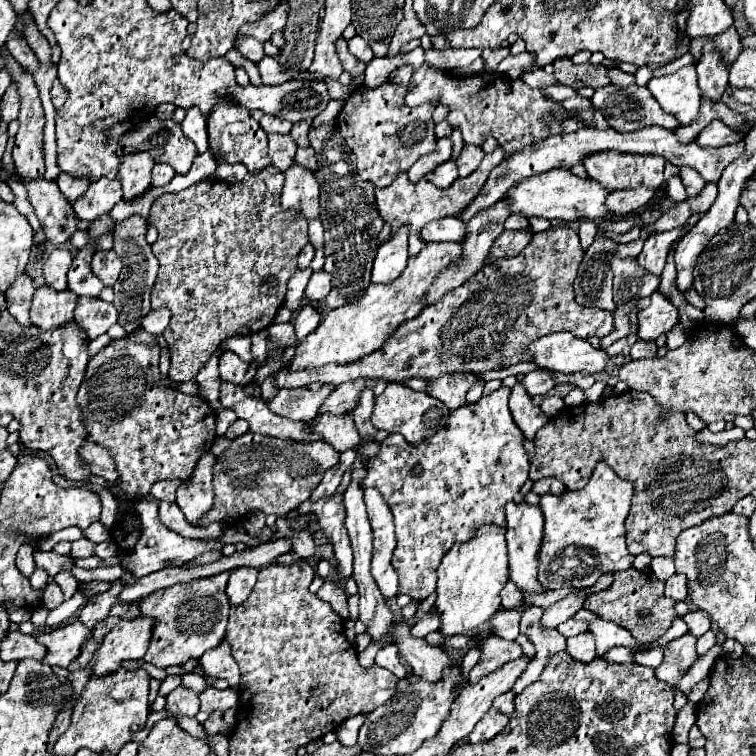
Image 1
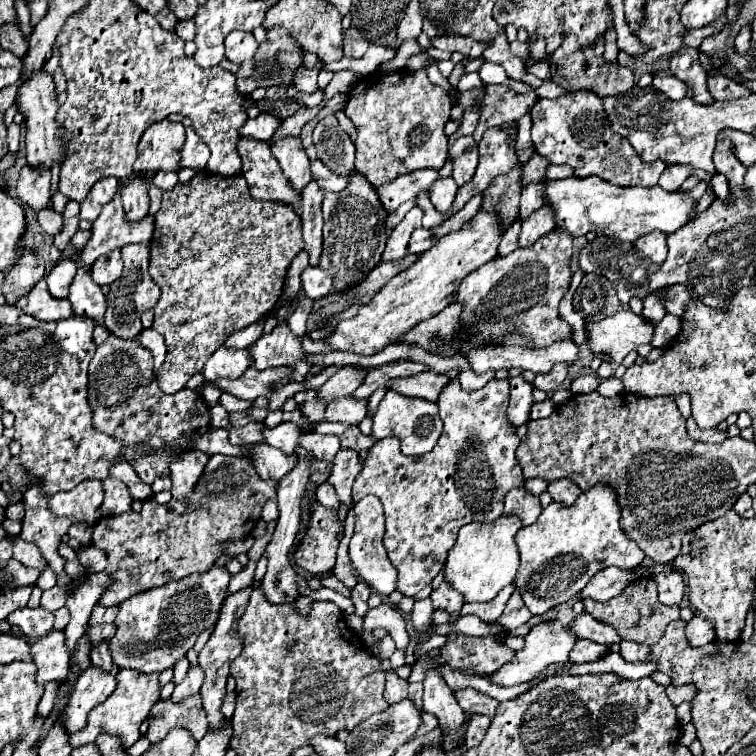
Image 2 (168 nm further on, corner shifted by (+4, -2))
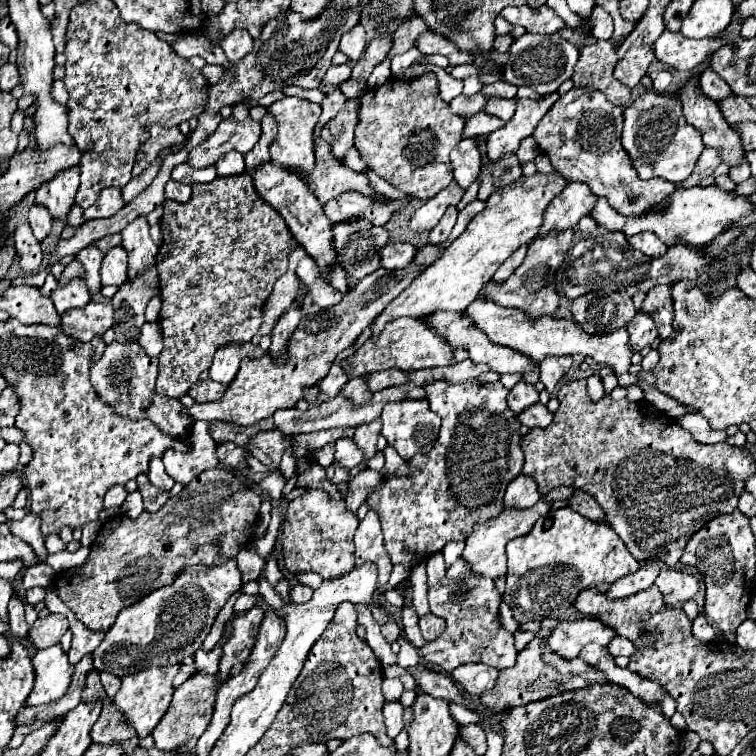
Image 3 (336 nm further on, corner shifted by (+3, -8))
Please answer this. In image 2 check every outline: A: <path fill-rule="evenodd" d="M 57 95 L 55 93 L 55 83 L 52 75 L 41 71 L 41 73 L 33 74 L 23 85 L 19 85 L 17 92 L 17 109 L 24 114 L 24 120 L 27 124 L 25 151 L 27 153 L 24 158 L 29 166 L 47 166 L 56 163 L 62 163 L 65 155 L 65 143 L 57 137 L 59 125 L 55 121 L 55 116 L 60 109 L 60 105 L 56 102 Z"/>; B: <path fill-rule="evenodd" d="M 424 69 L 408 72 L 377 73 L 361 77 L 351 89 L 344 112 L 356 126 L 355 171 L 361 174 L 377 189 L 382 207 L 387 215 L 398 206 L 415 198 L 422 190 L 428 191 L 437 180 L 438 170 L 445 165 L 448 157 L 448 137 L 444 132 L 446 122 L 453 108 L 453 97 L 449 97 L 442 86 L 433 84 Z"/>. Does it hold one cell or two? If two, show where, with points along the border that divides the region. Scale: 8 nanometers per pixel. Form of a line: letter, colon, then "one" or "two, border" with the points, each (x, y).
A: one
B: two, border (438, 169), (432, 167), (415, 169), (392, 179), (386, 184), (382, 184), (377, 189)

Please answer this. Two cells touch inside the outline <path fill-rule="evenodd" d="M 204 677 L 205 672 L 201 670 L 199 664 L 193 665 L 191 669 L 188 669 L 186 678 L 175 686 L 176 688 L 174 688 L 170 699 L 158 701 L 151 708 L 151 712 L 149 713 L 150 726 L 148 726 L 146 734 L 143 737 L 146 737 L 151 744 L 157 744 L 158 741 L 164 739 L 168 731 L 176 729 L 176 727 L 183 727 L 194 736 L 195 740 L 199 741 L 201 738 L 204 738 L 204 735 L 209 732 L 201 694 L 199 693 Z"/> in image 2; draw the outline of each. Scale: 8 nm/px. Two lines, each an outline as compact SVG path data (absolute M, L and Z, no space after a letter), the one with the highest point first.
M199 664L193 665L191 669L188 669L186 678L176 685L174 692L170 696L173 704L180 704L188 697L192 697L193 694L199 694L203 680L205 677L205 672L201 670Z
M200 693L193 694L180 704L173 704L171 699L156 702L149 713L149 723L143 737L151 744L157 744L176 727L187 729L197 741L209 732Z

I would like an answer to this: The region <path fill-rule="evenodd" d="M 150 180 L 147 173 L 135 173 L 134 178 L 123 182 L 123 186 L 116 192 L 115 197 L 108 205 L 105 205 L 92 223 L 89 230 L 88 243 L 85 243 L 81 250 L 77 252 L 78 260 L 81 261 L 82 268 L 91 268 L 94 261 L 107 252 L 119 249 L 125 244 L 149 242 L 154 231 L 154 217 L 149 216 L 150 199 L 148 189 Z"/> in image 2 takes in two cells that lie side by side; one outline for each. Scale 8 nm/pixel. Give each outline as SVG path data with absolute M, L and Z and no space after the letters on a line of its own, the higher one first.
M145 172L135 173L134 178L123 182L123 186L120 188L120 197L128 220L138 221L148 215L150 207L149 185L150 180L147 179Z
M120 189L92 223L88 243L77 252L82 268L91 268L94 261L125 244L149 242L154 231L154 217L146 215L138 221L128 220L120 197Z

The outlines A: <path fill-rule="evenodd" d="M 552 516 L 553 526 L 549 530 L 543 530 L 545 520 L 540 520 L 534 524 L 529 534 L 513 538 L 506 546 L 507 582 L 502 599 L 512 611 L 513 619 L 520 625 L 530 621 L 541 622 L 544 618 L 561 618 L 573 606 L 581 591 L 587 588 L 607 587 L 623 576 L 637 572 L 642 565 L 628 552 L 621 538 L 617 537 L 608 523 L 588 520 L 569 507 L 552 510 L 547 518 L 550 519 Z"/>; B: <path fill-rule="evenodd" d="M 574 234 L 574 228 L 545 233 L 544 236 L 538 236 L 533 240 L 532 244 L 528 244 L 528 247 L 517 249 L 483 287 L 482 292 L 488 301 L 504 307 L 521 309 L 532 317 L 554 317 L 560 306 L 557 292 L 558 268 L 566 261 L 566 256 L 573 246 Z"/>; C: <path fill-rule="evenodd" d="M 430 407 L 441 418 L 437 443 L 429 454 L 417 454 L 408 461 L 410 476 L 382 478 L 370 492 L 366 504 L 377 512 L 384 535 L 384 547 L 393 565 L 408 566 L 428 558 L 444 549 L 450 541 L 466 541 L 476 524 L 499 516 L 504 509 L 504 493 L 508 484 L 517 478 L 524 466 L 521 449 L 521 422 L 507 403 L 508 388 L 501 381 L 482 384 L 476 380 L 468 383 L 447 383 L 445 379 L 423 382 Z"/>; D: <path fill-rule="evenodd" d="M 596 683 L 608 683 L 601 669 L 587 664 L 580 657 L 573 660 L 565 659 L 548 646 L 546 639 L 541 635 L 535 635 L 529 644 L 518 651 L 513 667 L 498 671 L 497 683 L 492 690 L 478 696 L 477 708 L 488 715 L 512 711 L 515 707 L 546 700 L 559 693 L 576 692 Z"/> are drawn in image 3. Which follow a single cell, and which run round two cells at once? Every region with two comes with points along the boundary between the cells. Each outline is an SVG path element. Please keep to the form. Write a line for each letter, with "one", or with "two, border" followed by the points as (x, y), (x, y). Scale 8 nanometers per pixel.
A: one
B: two, border (528, 247), (521, 263), (503, 282), (489, 281)
C: one
D: one

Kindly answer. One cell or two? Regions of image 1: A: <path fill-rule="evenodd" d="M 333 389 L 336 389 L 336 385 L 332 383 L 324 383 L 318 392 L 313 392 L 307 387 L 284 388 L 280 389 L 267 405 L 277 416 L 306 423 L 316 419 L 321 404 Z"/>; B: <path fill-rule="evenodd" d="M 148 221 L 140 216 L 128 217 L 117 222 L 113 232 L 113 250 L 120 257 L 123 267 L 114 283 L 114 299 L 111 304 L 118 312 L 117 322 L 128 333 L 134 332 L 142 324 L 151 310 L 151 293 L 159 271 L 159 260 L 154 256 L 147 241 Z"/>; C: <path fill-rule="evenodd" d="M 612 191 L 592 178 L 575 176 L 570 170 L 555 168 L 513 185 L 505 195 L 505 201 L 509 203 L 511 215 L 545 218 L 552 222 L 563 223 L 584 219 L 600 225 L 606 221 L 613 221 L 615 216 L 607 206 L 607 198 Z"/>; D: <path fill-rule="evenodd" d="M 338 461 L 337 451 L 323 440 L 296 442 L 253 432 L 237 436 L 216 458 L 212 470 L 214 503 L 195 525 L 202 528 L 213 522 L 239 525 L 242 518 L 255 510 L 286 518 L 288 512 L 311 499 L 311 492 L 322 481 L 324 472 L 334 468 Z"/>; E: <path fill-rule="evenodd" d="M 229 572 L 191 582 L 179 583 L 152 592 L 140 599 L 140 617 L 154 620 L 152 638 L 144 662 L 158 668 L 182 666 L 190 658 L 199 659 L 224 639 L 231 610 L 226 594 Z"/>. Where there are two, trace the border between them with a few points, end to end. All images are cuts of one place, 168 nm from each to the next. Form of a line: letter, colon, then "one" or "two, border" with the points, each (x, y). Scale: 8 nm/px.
A: one
B: one
C: one
D: one
E: one

